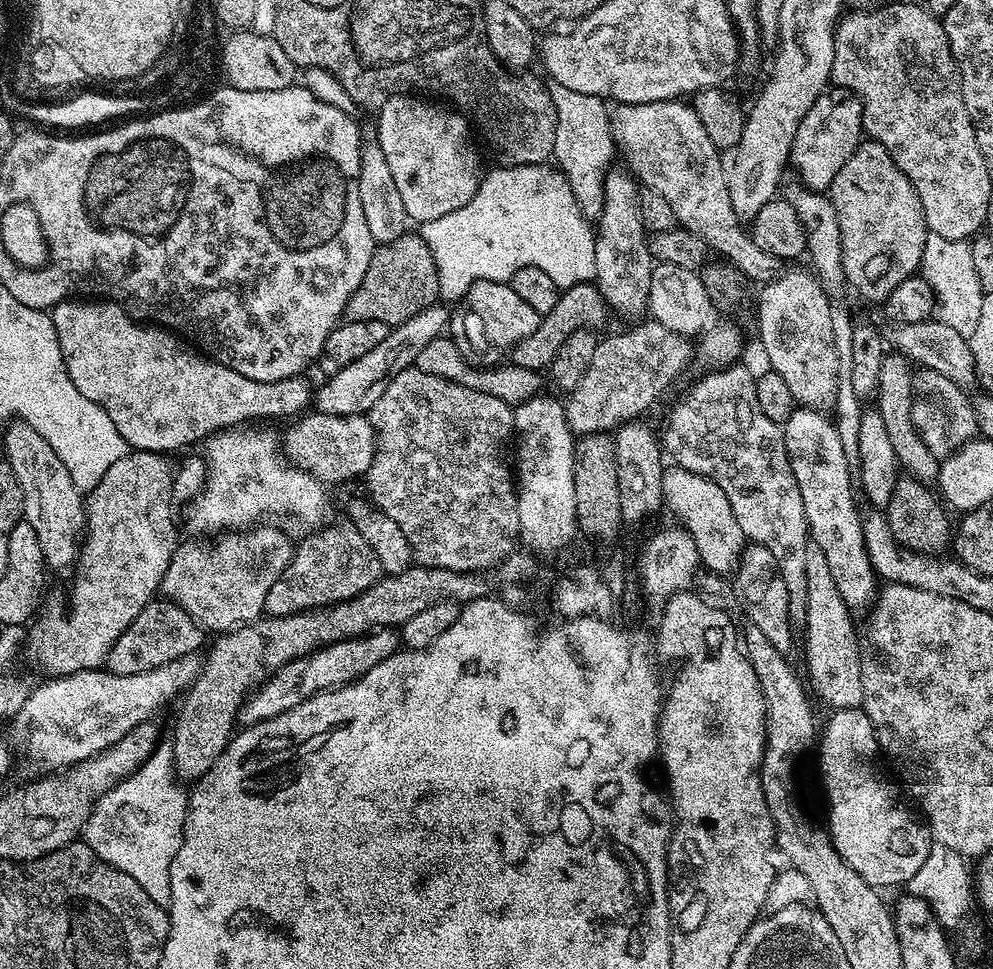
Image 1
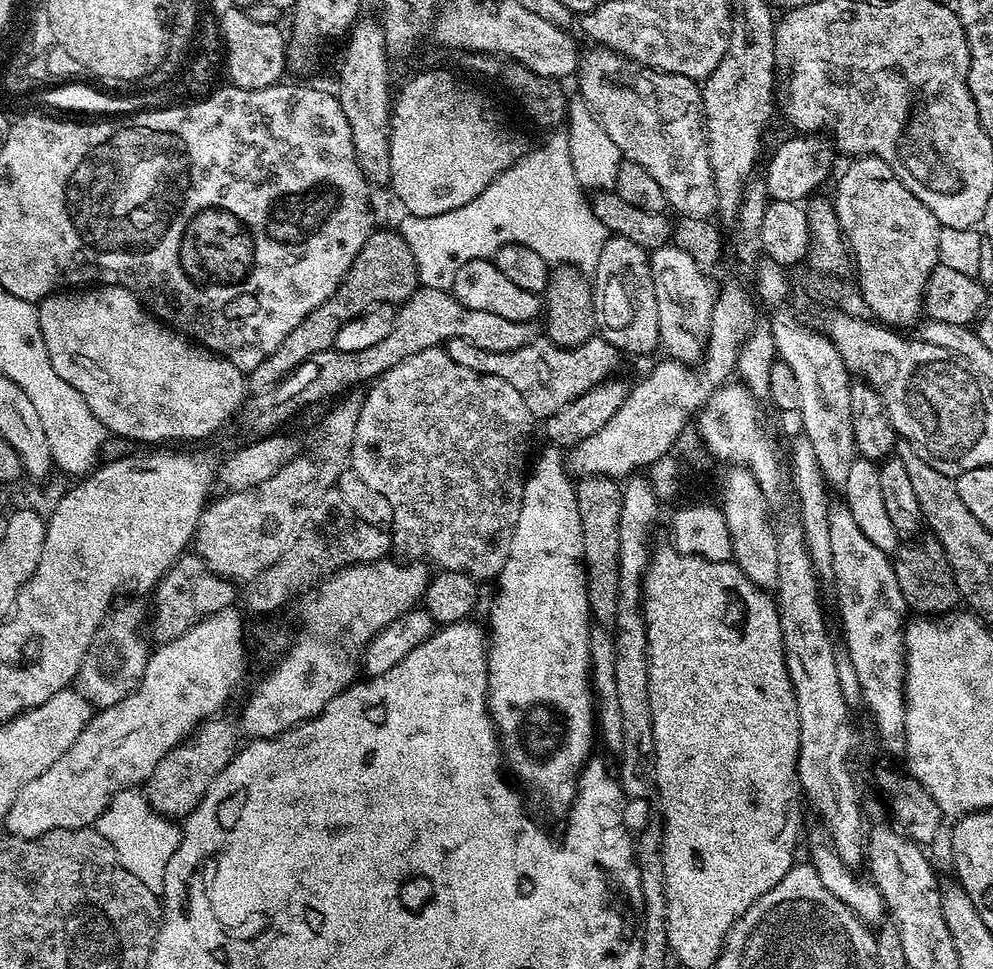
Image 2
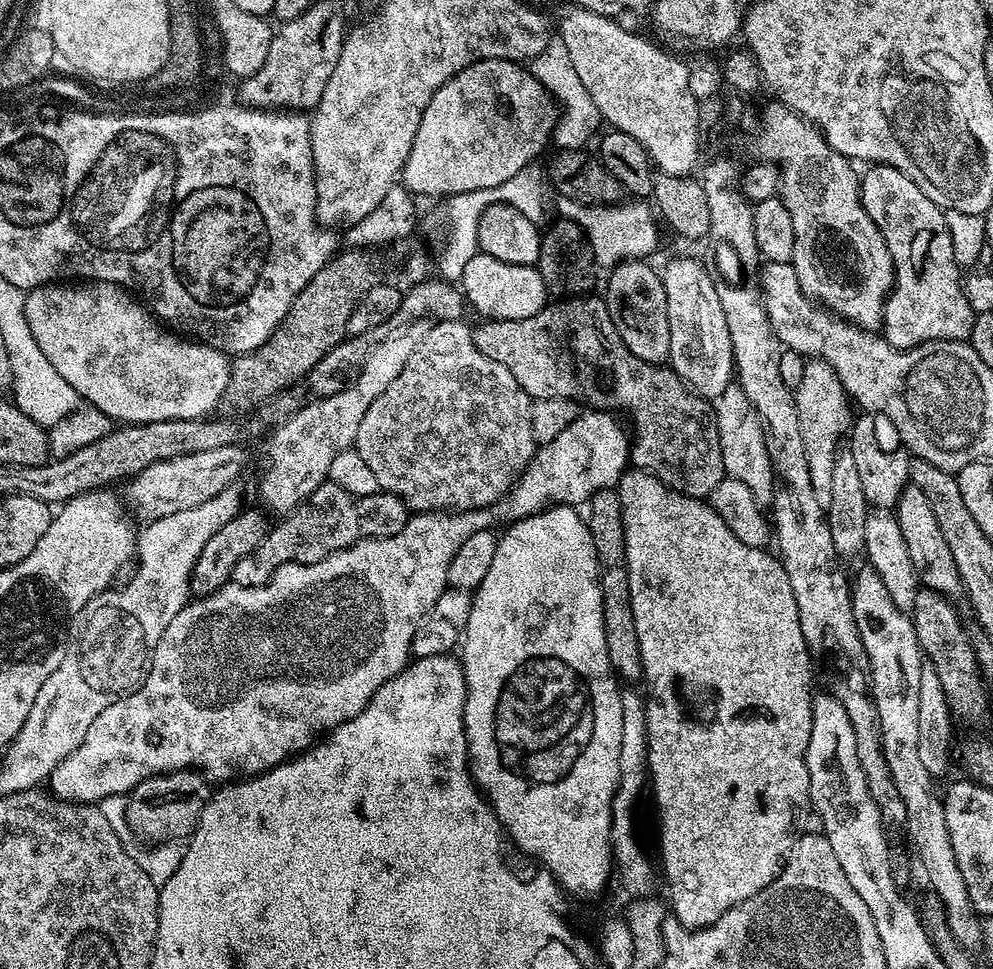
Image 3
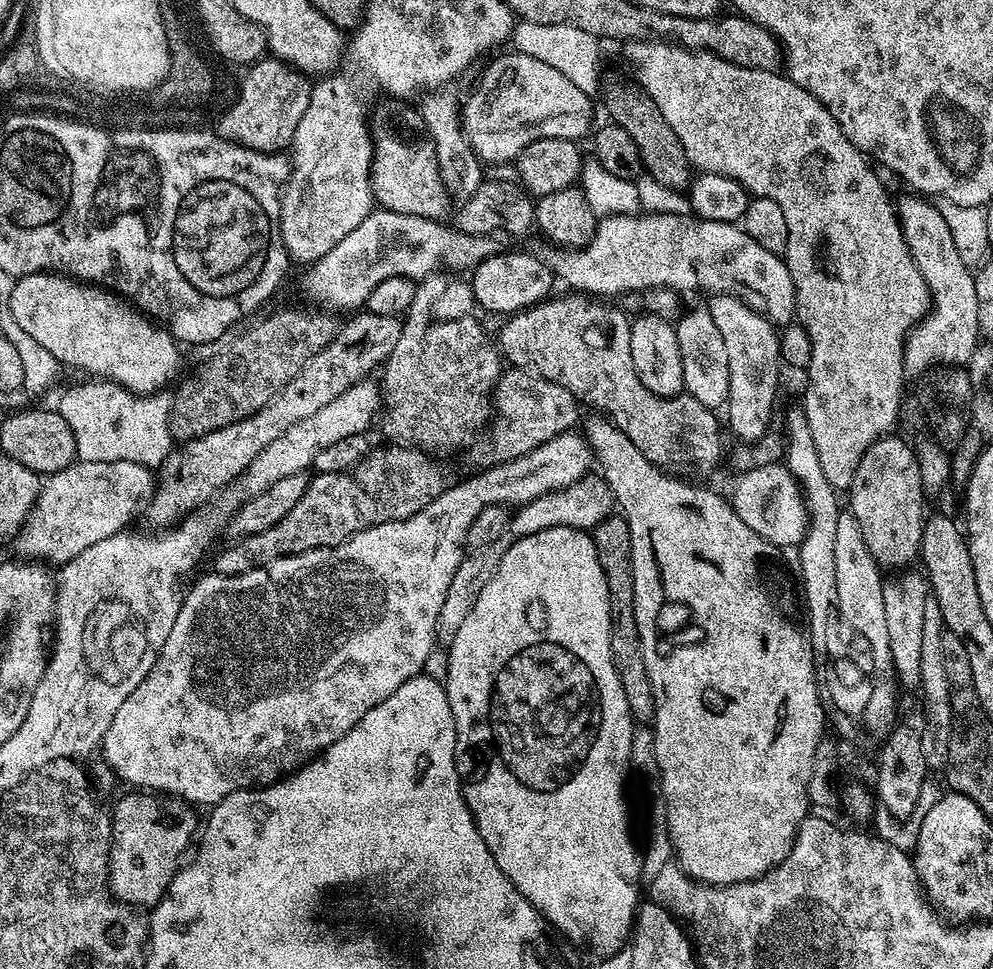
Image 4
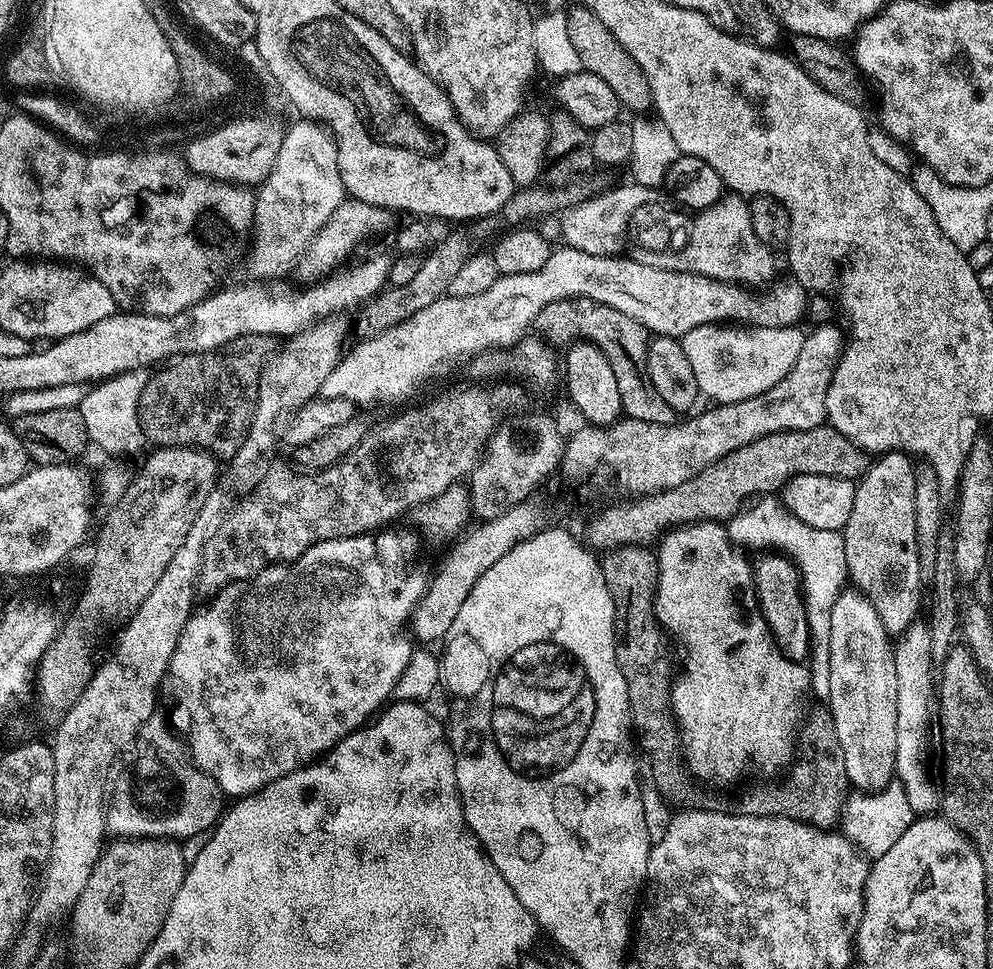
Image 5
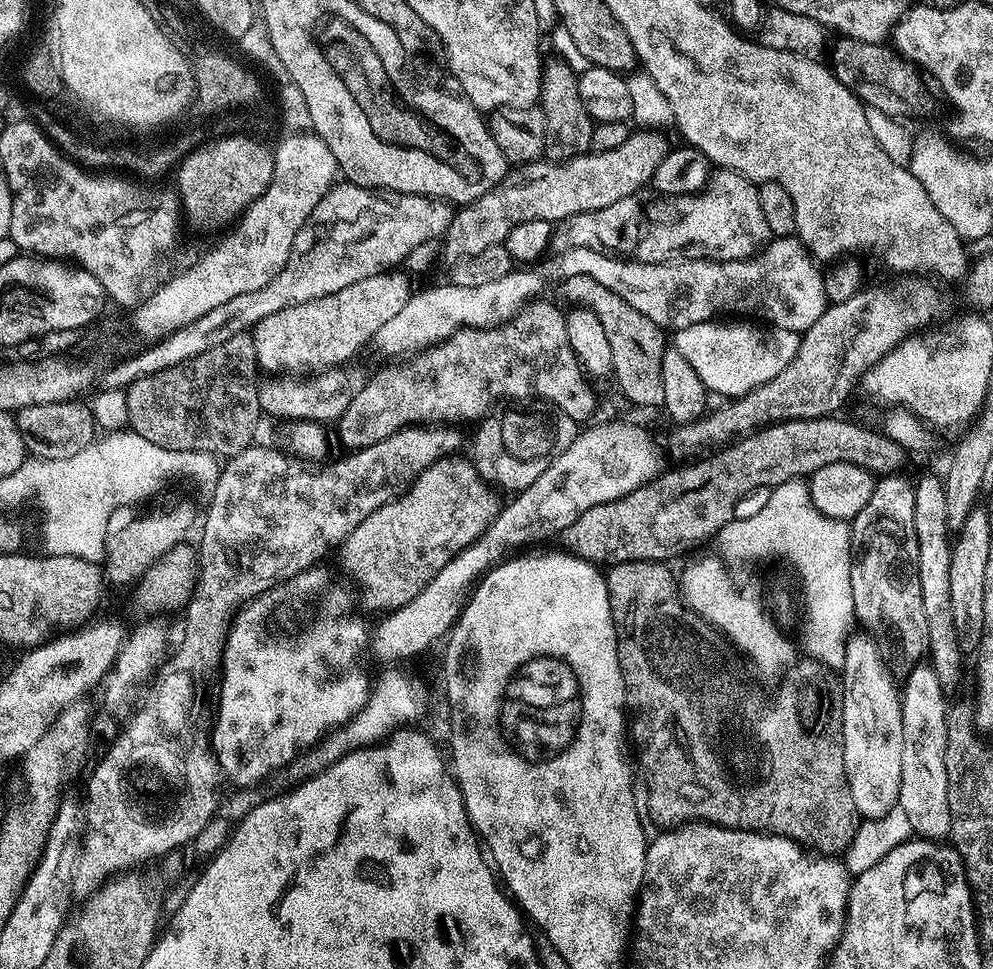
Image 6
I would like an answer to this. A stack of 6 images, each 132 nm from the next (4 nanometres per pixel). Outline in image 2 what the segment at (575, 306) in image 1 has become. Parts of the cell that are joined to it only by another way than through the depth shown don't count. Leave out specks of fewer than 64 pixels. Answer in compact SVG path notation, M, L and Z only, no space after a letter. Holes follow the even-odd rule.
M420 286L417 287L416 292L409 300L405 300L403 304L396 308L394 330L390 330L390 334L386 334L386 338L382 338L382 342L369 346L367 350L361 352L338 352L335 347L331 347L324 352L306 358L306 362L299 364L285 380L279 380L273 388L262 394L257 396L249 395L245 399L244 405L240 407L238 413L240 428L244 432L249 432L249 437L252 438L260 438L265 434L275 433L278 429L281 429L278 427L286 423L287 420L292 419L303 408L312 408L315 404L322 403L323 400L336 395L338 392L345 391L344 393L347 393L352 390L347 390L347 388L352 388L355 384L365 383L364 385L367 385L369 382L381 377L384 372L398 366L400 362L404 362L406 358L411 358L414 354L421 353L422 350L447 345L448 341L454 338L466 338L466 342L474 342L474 346L478 346L482 350L509 352L526 346L534 338L539 337L541 332L542 328L539 323L531 320L502 318L502 314L490 314L490 310L470 310L466 306L462 306L462 302L458 302L458 298L453 296L451 291L443 292L442 290Z

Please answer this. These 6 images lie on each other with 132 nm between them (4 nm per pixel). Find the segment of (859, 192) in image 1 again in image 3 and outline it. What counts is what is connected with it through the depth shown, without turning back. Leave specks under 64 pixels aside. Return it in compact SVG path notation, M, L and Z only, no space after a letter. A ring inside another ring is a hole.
M872 164L869 169L868 173L863 173L860 176L860 201L866 214L870 214L870 218L878 226L878 230L890 250L890 258L894 262L894 270L896 271L896 276L892 280L892 290L888 293L888 301L884 303L884 323L882 325L884 339L894 348L912 348L915 344L926 343L927 340L967 341L971 337L977 313L973 312L972 306L967 300L967 294L964 293L962 269L954 258L954 246L950 246L950 230L946 230L945 209L940 208L934 202L930 202L930 198L926 198L926 194L922 194L922 190L918 190L918 186L914 186L914 182L910 182L910 178L906 178L906 174L902 174L902 170L894 170L894 166L886 166L885 164Z

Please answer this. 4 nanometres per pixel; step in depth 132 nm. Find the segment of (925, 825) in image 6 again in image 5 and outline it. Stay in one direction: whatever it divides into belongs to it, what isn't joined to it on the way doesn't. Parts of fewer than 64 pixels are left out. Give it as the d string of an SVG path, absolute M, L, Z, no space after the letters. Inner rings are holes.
M917 618L905 632L899 633L892 649L894 674L898 678L898 722L896 723L895 779L906 790L913 813L932 814L940 808L941 793L932 785L928 773L928 735L934 732L934 673L930 658L930 630Z

